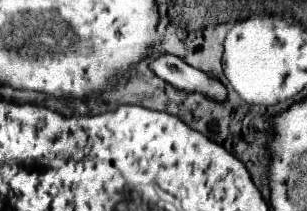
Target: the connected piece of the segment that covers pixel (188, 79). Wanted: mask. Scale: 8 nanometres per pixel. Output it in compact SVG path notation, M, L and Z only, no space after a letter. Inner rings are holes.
M171 53L149 57L149 69L163 81L171 83L173 87L179 87L185 91L201 91L203 95L213 97L217 101L223 101L227 95L221 81L209 79L205 73L197 71L195 67L189 67L183 59Z

